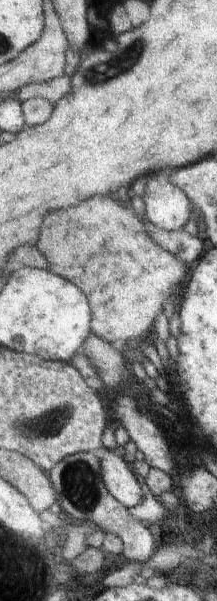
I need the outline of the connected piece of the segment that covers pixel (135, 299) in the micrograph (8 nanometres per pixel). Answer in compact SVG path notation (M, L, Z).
M97 195L79 207L53 211L45 219L38 248L47 255L53 272L83 289L94 311L93 331L114 345L133 339L142 341L147 337L154 330L155 321L163 313L167 301L175 293L175 285L179 287L187 277L187 265L171 251L155 243L155 239L149 235L147 219L147 213L139 215L137 209L109 195Z

